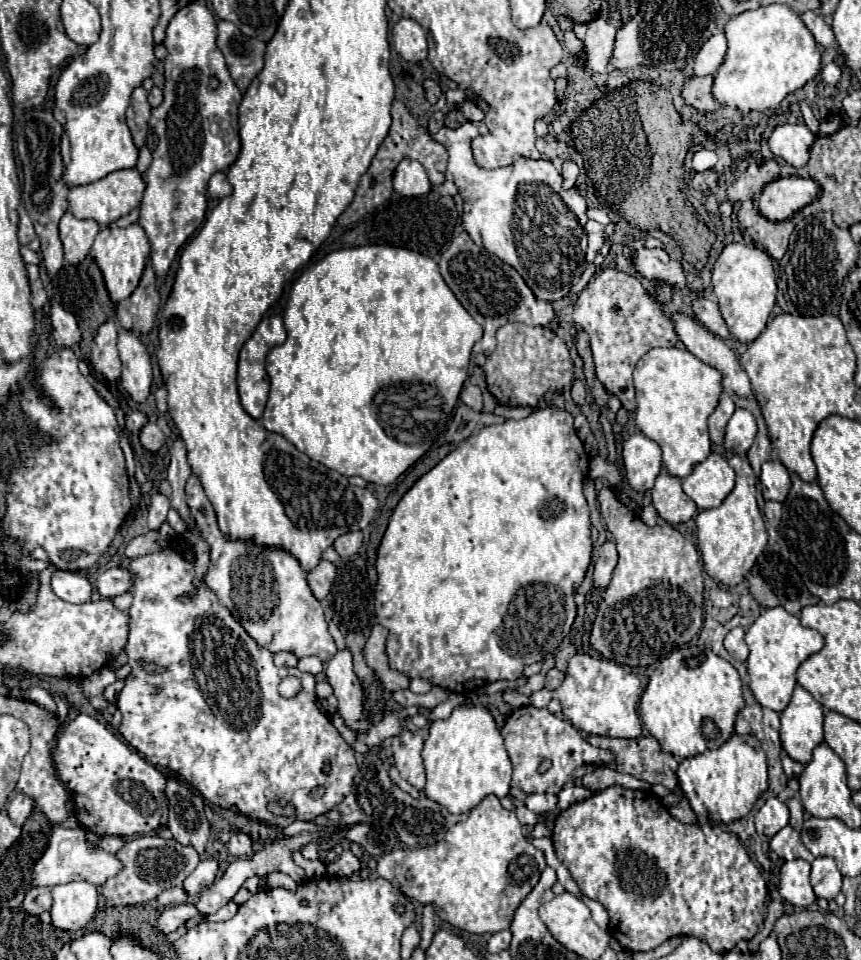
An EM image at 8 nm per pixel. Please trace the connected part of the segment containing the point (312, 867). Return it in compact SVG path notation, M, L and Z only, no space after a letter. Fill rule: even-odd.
M295 851L292 857L294 862L304 869L307 879L322 878L327 873L326 866L320 860L307 860L302 856L301 851Z

